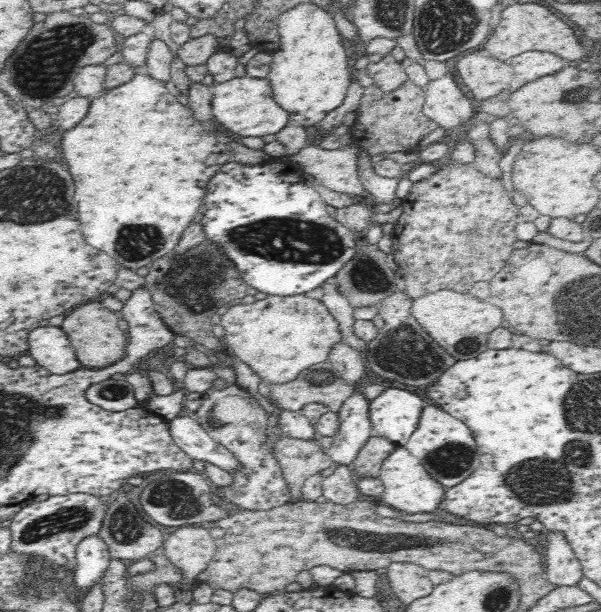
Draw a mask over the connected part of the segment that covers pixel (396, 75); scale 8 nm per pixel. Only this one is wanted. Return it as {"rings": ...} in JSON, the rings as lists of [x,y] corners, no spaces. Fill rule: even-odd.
{"rings":[[[391,54],[383,56],[377,63],[368,64],[368,75],[374,80],[374,83],[389,93],[397,89],[402,83],[408,80],[405,64],[395,60]]]}

